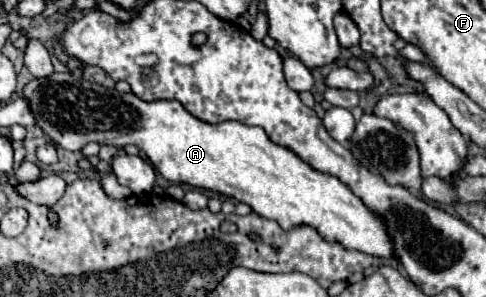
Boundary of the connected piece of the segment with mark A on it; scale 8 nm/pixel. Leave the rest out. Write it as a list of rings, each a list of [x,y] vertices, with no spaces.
[[[53,73],[47,79],[33,79],[25,85],[25,97],[29,99],[37,125],[63,149],[79,151],[89,141],[117,147],[133,143],[171,183],[187,183],[247,203],[255,213],[259,213],[265,219],[277,221],[283,229],[309,225],[317,229],[321,237],[325,237],[325,241],[339,243],[345,249],[355,249],[381,259],[395,257],[393,241],[389,241],[385,221],[381,221],[381,217],[377,217],[377,213],[373,213],[349,189],[349,185],[345,185],[331,173],[321,173],[313,169],[309,163],[301,161],[301,157],[297,157],[291,149],[285,149],[283,145],[269,141],[267,133],[261,127],[241,125],[239,121],[209,125],[185,111],[185,107],[179,101],[143,101],[133,93],[119,93],[117,89],[105,89],[99,83],[75,79],[71,73]]]

